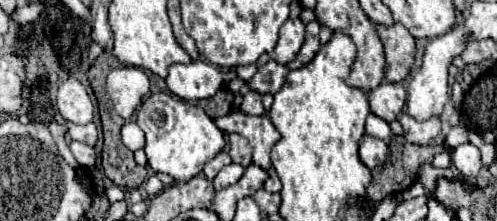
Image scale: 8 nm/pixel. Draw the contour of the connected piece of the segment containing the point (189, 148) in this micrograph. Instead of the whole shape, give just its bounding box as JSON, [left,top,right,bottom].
[138,92,224,182]

